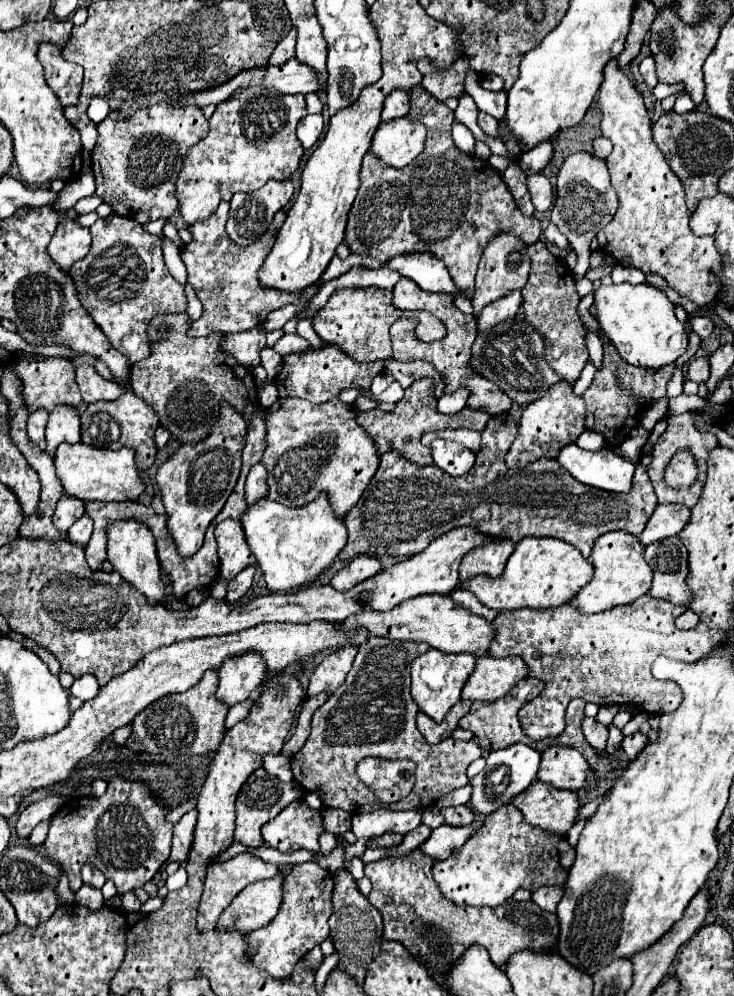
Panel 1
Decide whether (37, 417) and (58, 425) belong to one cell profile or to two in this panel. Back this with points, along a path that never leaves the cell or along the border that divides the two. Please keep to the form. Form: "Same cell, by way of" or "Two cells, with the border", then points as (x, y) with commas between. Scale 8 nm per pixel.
Two cells, with the border (44, 450), (47, 447), (46, 427), (49, 413)

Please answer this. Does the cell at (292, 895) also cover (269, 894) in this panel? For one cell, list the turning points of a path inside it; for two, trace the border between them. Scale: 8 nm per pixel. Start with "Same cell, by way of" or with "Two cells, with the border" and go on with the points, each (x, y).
Two cells, with the border (248, 935), (253, 930), (267, 926), (279, 913), (279, 908), (283, 901), (282, 887), (284, 875)

